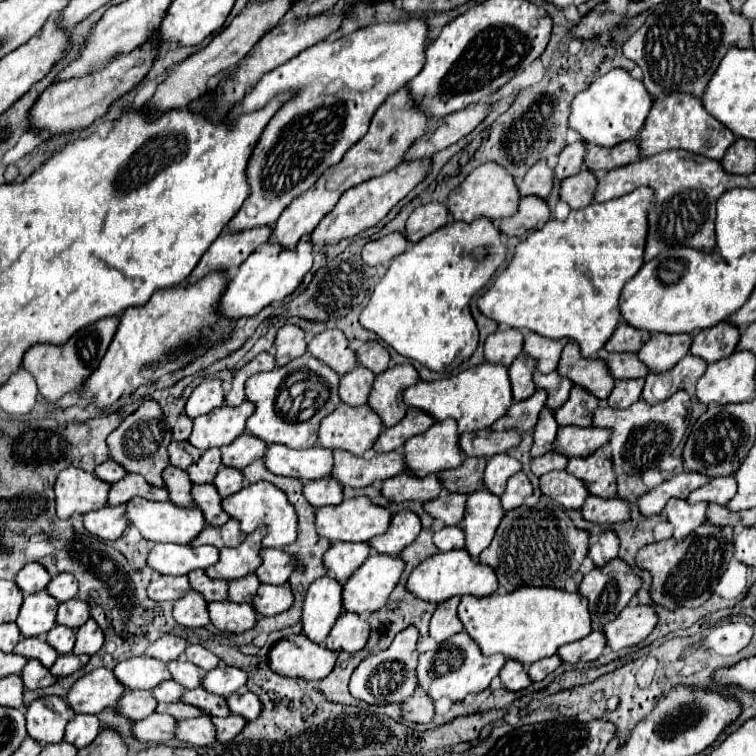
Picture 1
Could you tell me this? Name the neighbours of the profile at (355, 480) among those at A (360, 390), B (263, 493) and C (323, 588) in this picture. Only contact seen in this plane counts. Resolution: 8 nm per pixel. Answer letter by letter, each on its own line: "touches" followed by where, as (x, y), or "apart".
A: apart
B: apart
C: apart

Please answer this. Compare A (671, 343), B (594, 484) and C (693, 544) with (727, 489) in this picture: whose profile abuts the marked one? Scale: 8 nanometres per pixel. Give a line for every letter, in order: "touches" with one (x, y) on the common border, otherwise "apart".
A: apart
B: apart
C: apart

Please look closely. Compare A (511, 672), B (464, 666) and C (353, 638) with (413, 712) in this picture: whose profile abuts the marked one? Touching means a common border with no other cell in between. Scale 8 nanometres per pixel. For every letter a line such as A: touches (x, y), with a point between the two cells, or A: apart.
A: apart
B: touches (427, 695)
C: apart

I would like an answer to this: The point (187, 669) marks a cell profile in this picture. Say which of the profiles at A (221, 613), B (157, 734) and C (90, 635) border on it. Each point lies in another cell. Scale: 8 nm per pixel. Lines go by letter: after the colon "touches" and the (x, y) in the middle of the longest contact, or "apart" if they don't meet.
A: apart
B: apart
C: apart

